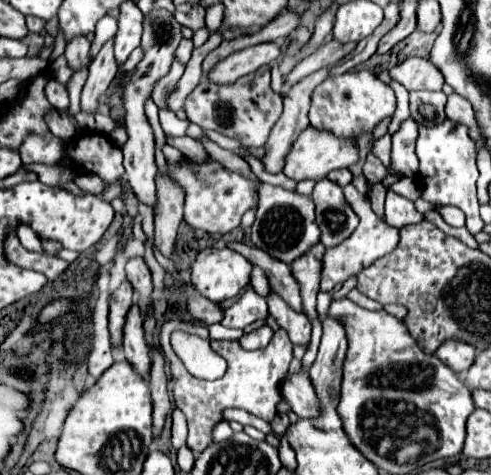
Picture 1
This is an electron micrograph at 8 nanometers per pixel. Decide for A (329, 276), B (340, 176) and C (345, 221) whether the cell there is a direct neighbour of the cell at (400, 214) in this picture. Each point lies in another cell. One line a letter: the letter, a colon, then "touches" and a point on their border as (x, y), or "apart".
A: touches (389, 224)
B: apart
C: apart

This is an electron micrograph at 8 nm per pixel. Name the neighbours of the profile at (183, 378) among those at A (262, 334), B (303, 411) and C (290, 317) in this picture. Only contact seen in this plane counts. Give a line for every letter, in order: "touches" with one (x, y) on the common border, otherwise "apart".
A: touches (257, 348)
B: touches (281, 386)
C: touches (287, 335)

